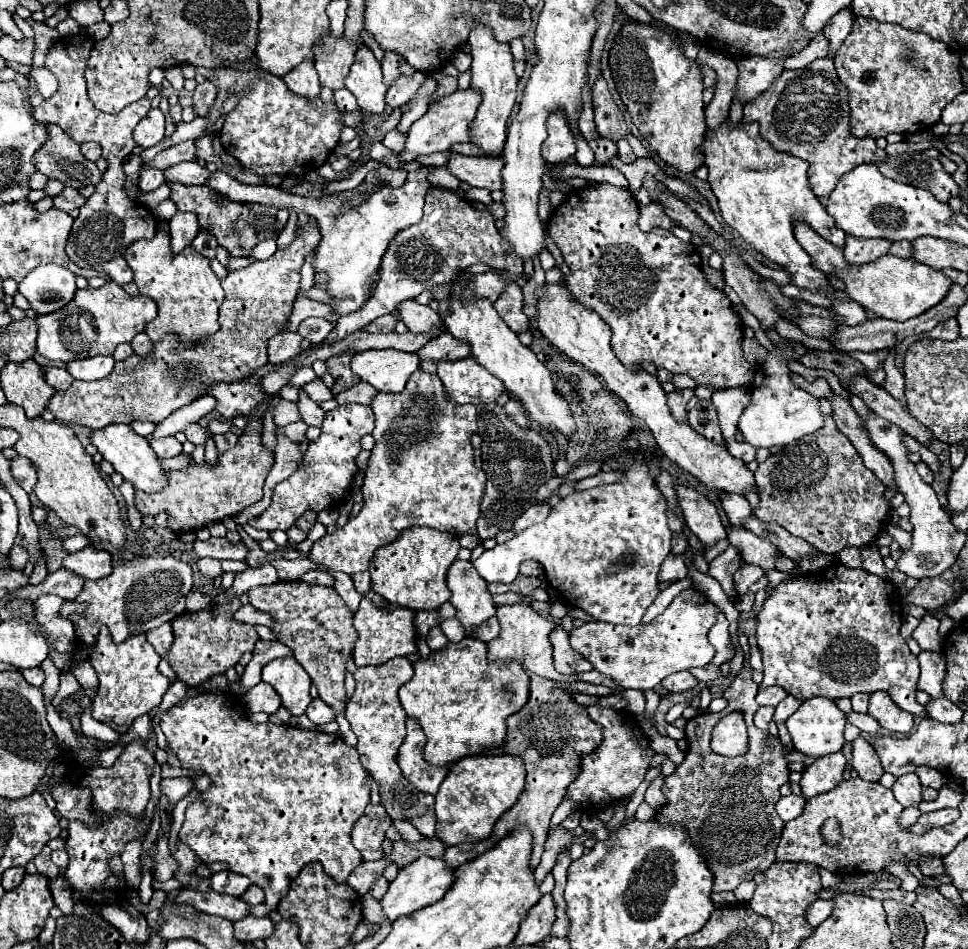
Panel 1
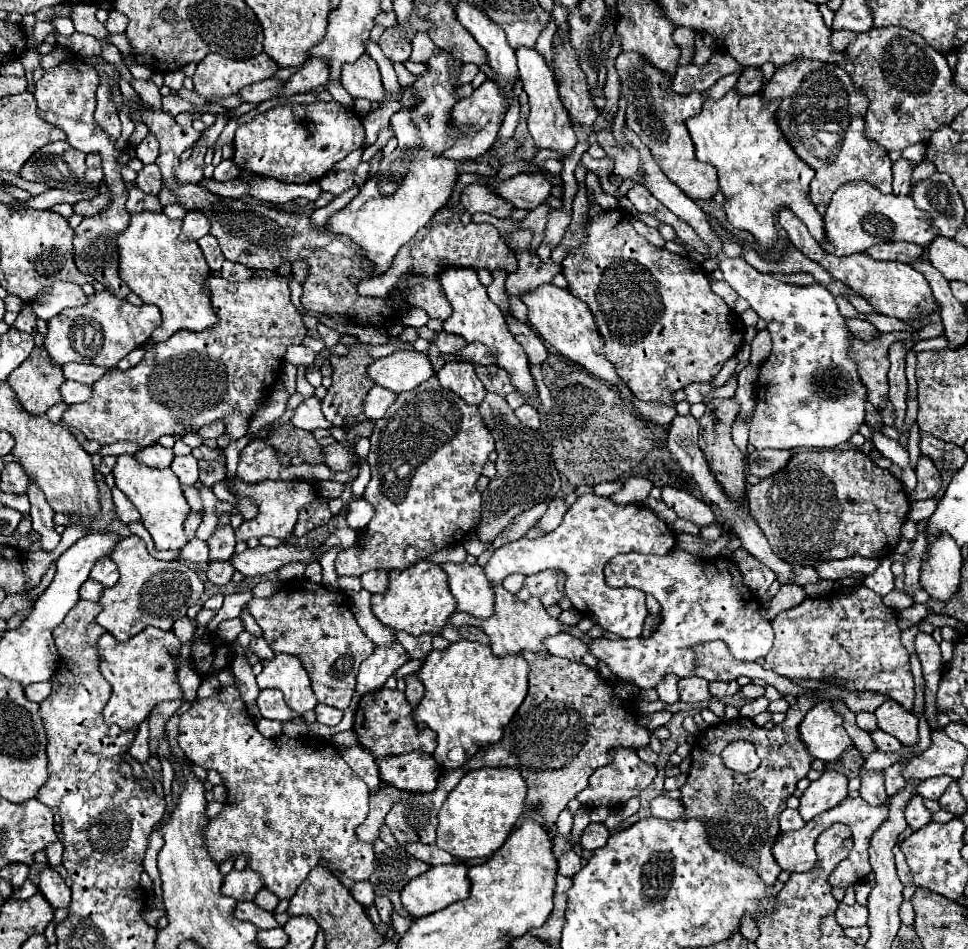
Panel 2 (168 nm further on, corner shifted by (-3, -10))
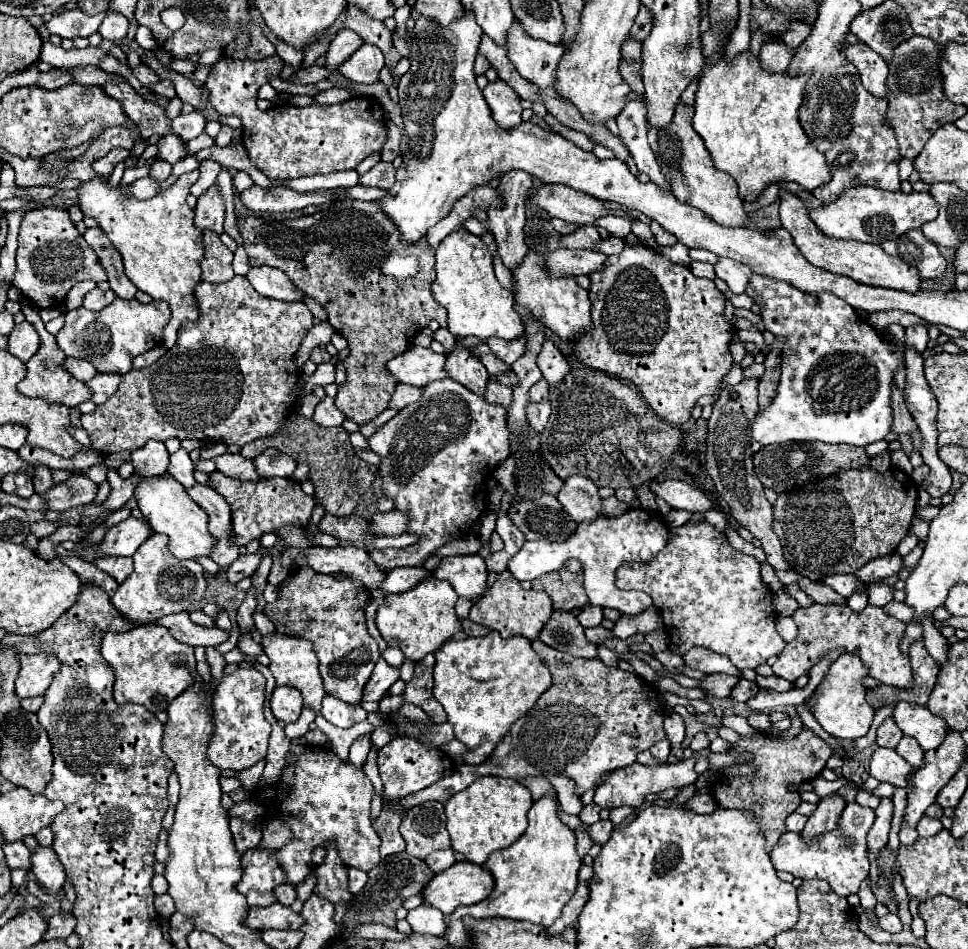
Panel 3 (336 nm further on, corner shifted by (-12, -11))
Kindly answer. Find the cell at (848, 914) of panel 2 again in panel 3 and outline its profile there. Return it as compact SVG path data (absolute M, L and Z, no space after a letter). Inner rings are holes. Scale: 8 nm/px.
M892 912L886 914L886 916L882 916L882 918L878 918L878 926L882 930L886 930L886 932L900 932L902 930L900 918L896 914L892 914Z

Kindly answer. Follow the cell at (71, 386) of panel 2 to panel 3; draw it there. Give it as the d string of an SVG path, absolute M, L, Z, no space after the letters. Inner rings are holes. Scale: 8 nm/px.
M98 374L94 380L86 382L86 386L92 390L92 402L102 404L106 402L118 388L120 384L120 374Z

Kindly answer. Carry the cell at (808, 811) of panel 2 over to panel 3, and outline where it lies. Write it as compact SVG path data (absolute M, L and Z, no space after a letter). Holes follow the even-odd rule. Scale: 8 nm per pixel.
M832 792L828 796L820 798L816 810L812 812L812 816L806 822L806 828L802 830L802 836L806 838L806 842L812 836L818 836L818 834L822 834L826 830L834 830L836 824L838 824L838 818L842 814L842 810L846 808L846 804L848 802L838 792Z

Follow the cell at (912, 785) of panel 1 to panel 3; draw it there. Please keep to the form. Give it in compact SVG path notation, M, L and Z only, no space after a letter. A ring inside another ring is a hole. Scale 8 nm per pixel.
M922 816L920 822L918 822L918 826L916 826L916 830L918 830L920 836L934 836L934 834L938 834L942 830L942 824L940 824L938 818Z

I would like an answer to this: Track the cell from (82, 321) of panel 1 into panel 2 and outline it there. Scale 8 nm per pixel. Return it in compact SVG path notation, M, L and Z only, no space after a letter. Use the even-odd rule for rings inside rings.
M109 291L93 293L89 303L77 309L65 309L49 321L49 333L45 335L45 349L55 365L65 363L91 363L99 367L115 367L127 353L143 347L151 333L161 325L161 313L157 305L135 307L125 299L117 299Z

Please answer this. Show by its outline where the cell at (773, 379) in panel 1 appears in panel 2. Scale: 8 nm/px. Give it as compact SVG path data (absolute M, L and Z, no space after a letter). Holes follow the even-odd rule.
M623 127L627 143L639 151L643 187L659 199L667 209L681 217L695 233L707 243L711 259L719 261L723 279L743 297L751 309L767 321L767 331L773 339L773 351L769 359L759 367L759 383L756 391L756 406L749 443L755 449L803 449L803 447L835 447L845 443L859 431L865 423L865 403L867 391L861 383L857 363L851 357L853 335L839 313L835 297L823 285L789 285L775 277L763 275L743 259L725 259L721 255L723 245L715 239L707 223L707 215L701 207L691 201L675 183L665 179L661 167L657 167L653 155L647 151L645 143L629 127Z

